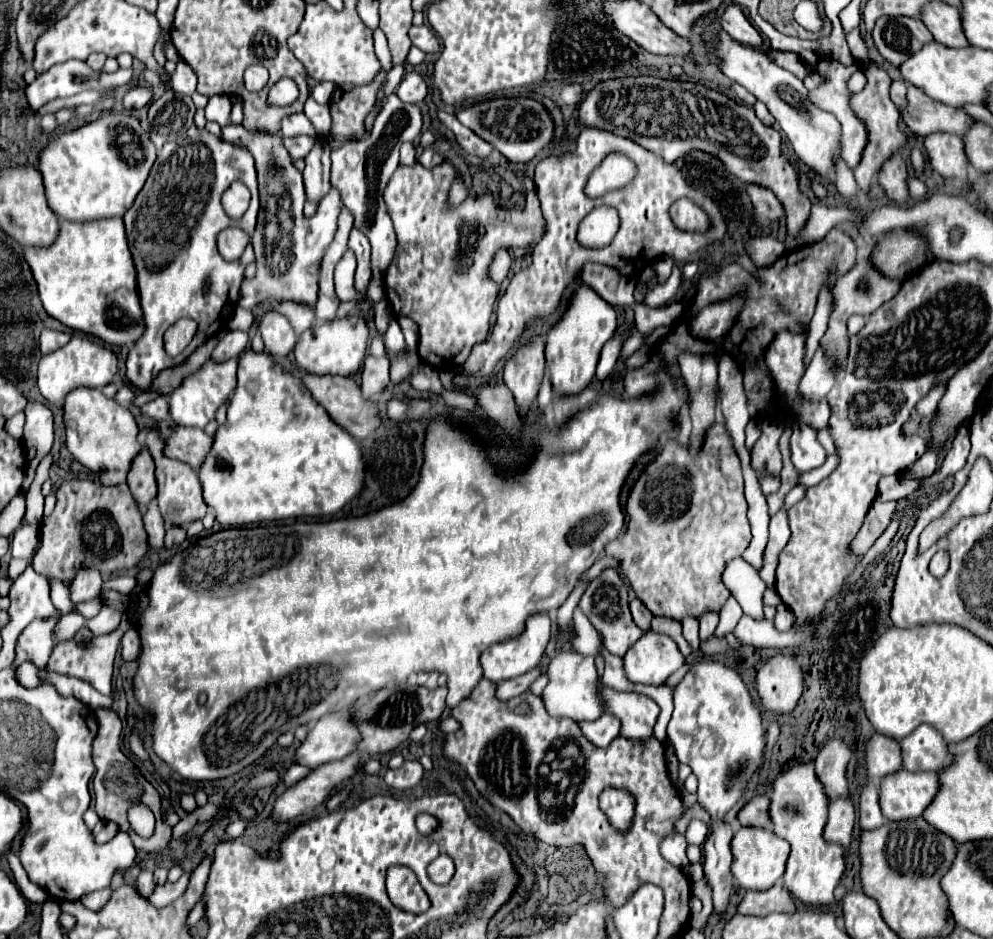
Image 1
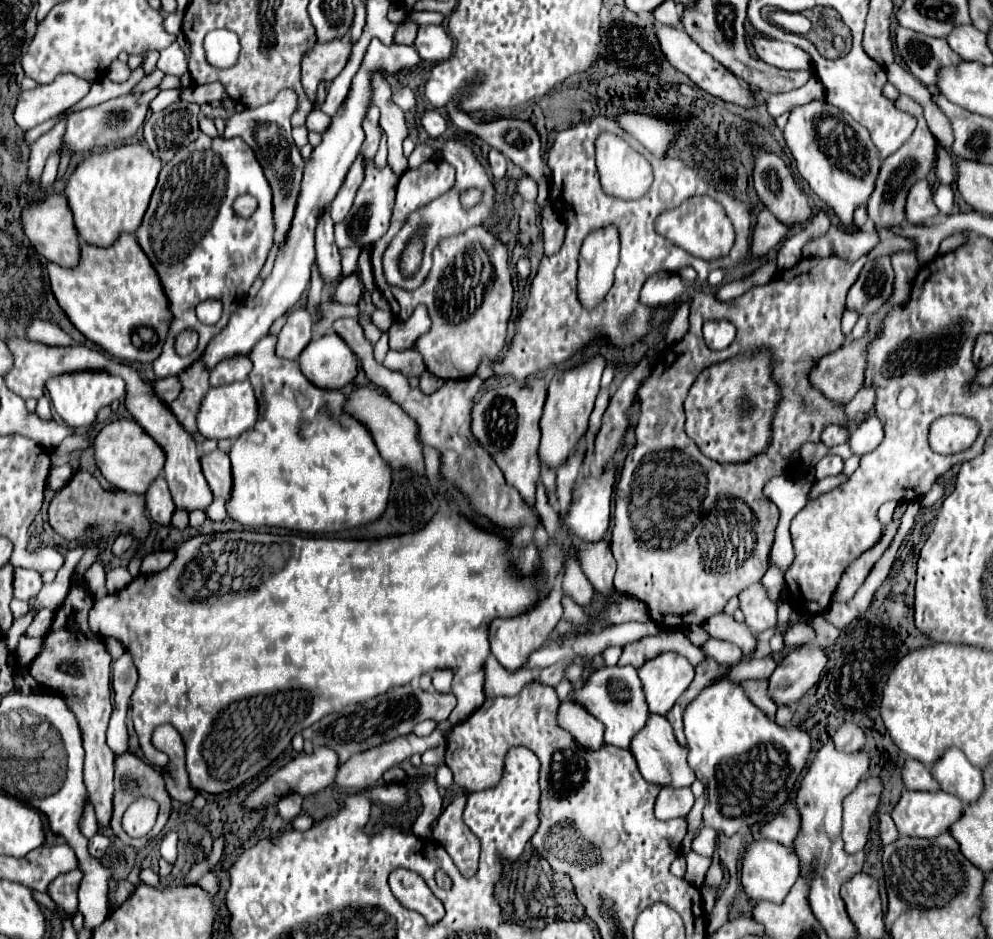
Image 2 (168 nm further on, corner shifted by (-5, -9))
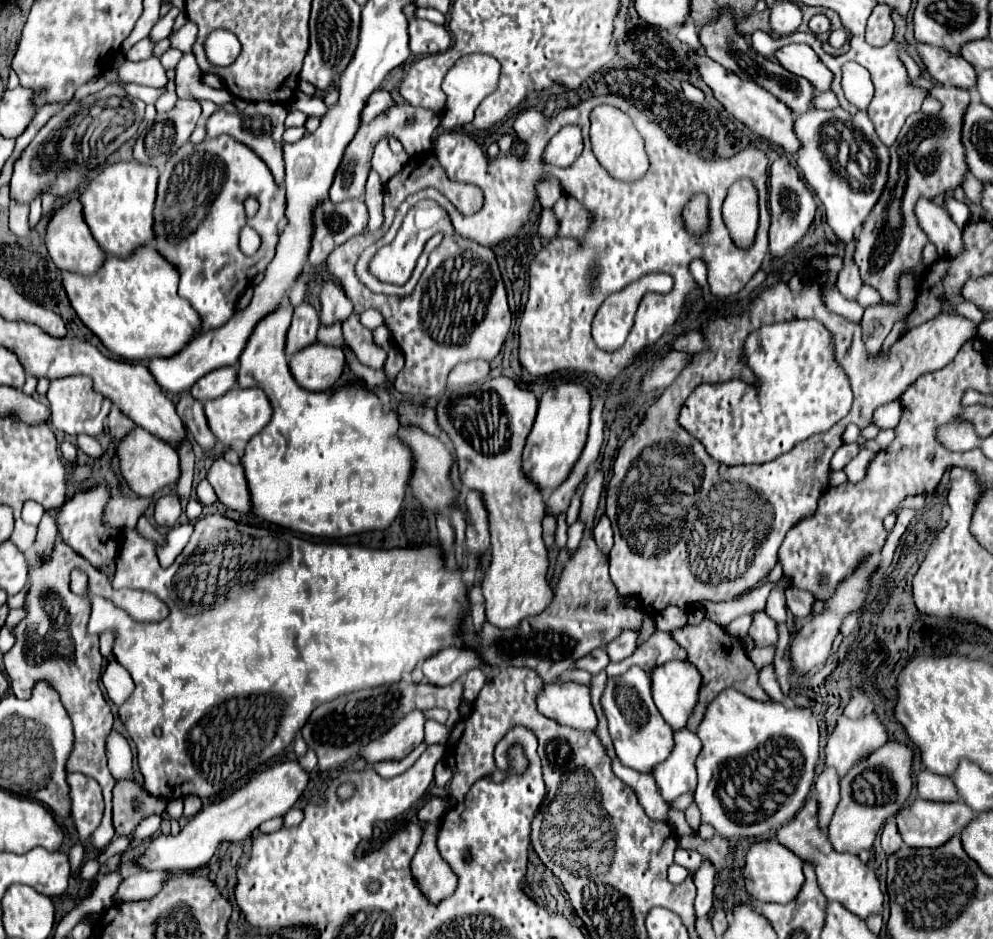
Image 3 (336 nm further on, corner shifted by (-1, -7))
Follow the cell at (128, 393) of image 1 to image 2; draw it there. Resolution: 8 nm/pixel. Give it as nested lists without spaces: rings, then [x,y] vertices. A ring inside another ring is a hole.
[[[165,377],[165,379],[161,379],[159,383],[155,383],[155,389],[157,389],[159,397],[161,397],[165,403],[171,403],[171,401],[179,395],[181,383],[179,383],[177,377]]]

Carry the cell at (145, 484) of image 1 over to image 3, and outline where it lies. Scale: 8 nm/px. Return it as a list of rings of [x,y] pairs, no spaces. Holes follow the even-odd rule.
[[[165,495],[155,503],[155,521],[159,527],[173,527],[181,515],[181,501],[175,495]]]

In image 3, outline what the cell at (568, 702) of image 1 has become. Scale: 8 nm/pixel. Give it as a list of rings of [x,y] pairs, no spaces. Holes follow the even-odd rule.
[[[631,667],[627,673],[607,679],[607,687],[601,695],[601,709],[607,719],[615,753],[625,767],[649,773],[657,761],[663,761],[663,757],[669,755],[669,749],[673,747],[673,729],[665,723],[661,713],[657,713],[649,693],[647,673],[641,667]]]

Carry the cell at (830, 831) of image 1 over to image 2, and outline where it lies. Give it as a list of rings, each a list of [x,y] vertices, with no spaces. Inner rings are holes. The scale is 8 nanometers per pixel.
[[[867,775],[855,787],[855,791],[843,801],[843,829],[841,839],[847,853],[863,851],[869,831],[871,817],[875,815],[883,793],[883,781],[877,775]]]

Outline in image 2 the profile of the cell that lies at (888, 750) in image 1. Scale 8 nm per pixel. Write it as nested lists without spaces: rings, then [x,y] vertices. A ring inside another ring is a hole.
[[[907,759],[903,767],[903,783],[911,791],[937,791],[937,781],[933,779],[927,765],[915,759]]]

